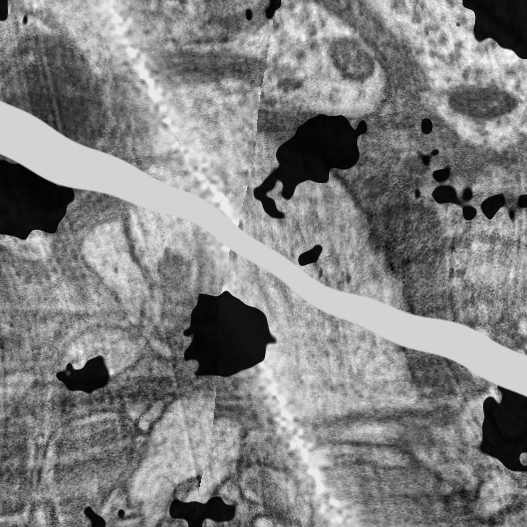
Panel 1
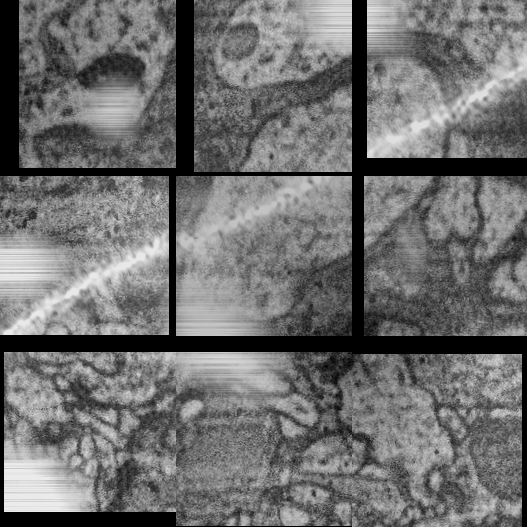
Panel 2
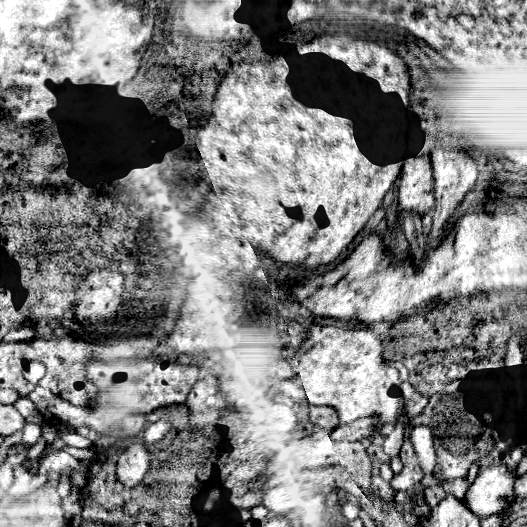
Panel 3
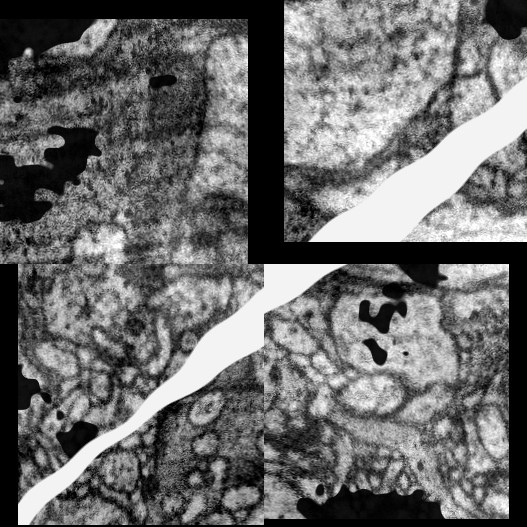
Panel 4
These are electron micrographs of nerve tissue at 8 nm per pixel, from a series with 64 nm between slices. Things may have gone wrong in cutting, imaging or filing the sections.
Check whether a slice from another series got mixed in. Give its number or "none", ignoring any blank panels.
none

